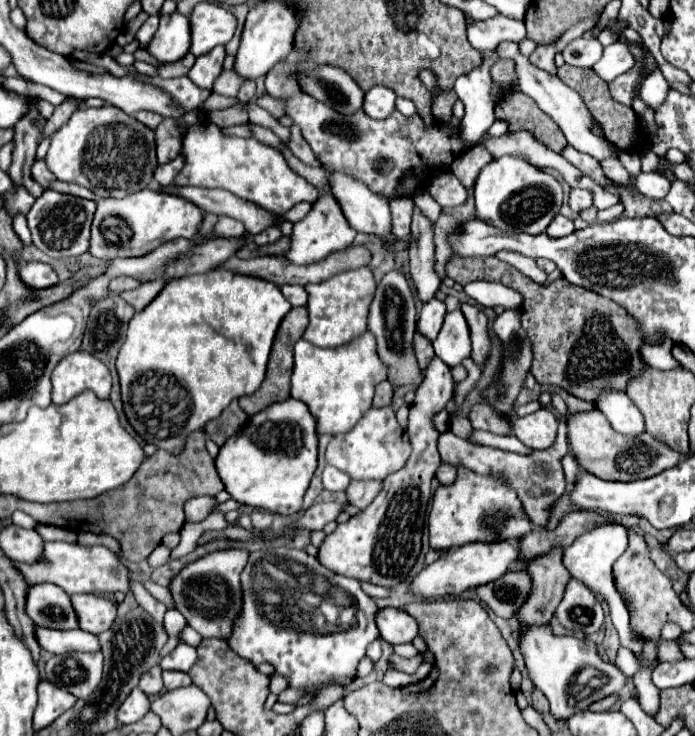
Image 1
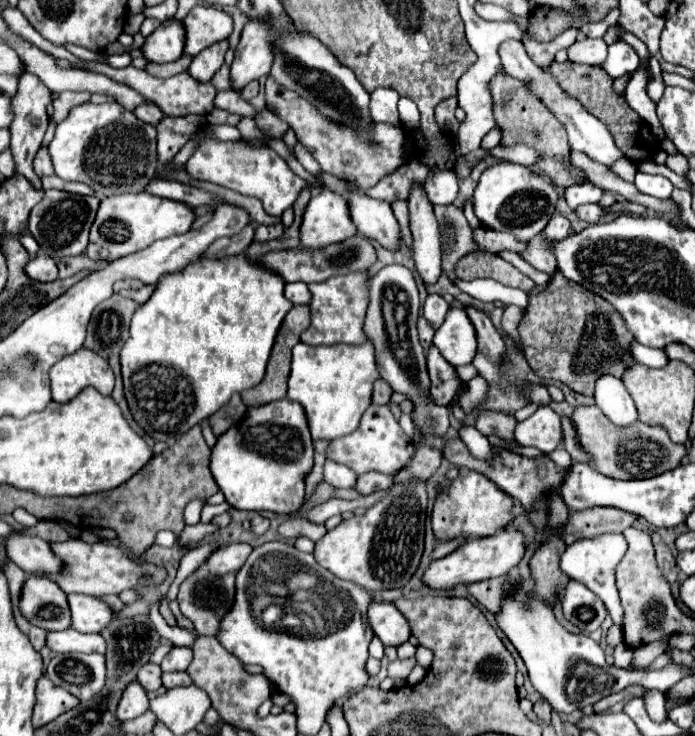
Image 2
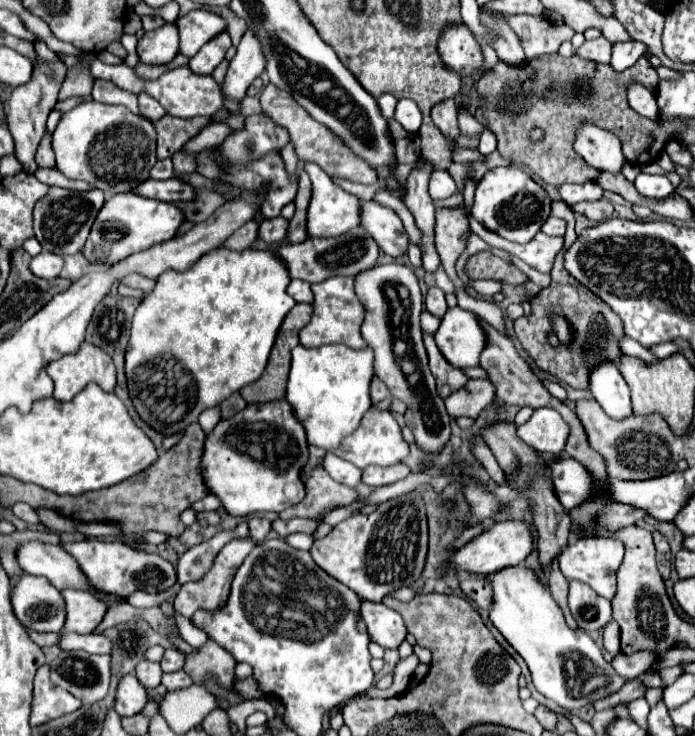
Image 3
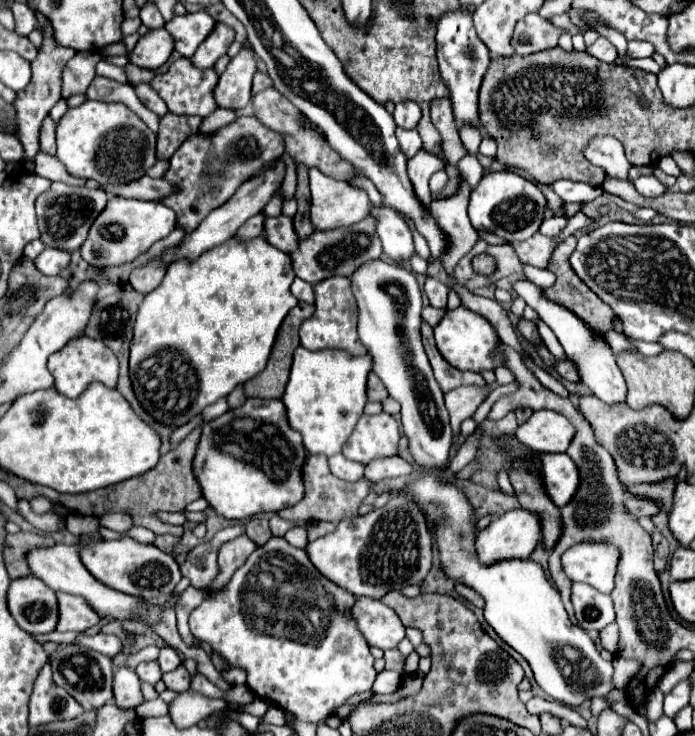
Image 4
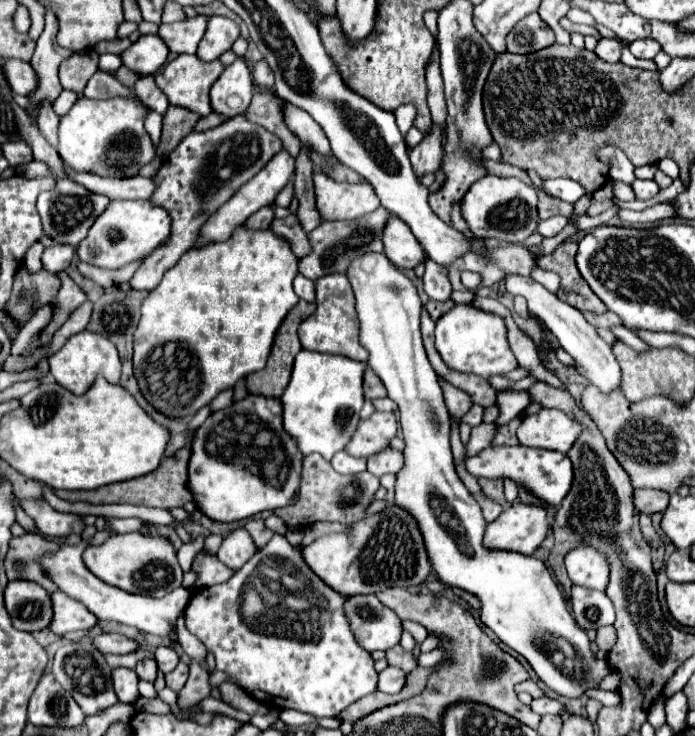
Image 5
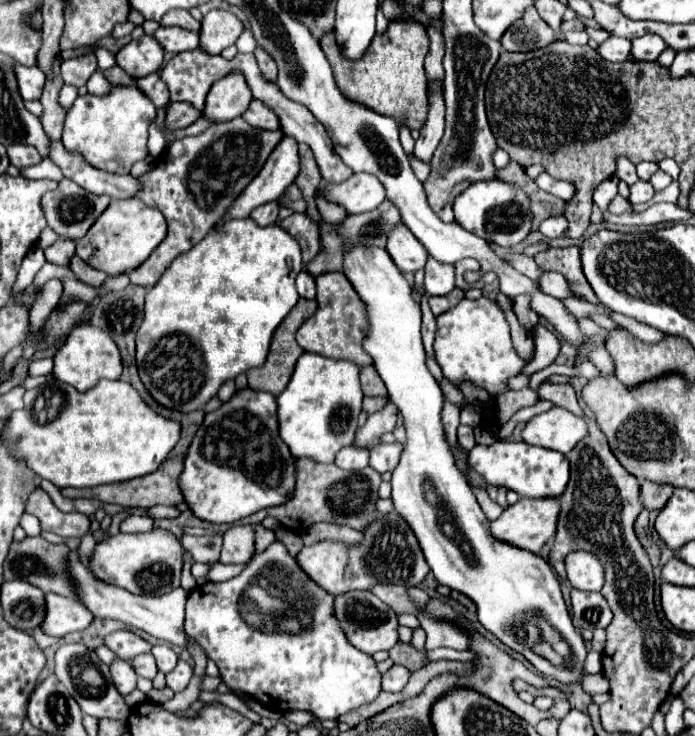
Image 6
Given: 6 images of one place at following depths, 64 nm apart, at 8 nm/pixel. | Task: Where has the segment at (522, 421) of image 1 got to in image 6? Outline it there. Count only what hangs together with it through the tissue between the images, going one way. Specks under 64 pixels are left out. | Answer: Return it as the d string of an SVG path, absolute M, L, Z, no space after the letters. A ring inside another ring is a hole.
M550 408L548 412L542 412L526 422L522 430L522 440L532 446L542 446L566 454L586 434L588 430L582 418L572 416L564 408Z

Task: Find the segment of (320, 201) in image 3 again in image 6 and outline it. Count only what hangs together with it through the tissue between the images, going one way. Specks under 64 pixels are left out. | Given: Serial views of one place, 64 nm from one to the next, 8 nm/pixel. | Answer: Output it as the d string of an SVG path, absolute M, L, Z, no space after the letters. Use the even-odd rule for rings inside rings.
M354 174L342 184L324 184L324 198L340 204L348 214L362 214L378 208L384 198L384 186L370 174Z

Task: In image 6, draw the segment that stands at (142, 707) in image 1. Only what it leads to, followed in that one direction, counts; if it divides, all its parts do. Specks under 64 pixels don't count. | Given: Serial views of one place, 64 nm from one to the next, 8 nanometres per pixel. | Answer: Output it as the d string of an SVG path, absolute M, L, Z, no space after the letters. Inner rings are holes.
M116 660L112 666L110 666L110 674L112 674L112 680L114 680L114 686L116 690L122 694L122 696L128 696L130 692L136 690L136 672L134 668L130 666L130 662L124 662L124 660Z

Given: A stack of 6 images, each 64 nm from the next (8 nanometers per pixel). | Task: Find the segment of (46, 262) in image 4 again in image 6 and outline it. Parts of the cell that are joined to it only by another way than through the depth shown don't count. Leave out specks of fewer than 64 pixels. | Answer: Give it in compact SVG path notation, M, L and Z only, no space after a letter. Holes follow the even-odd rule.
M56 240L50 248L44 250L44 254L48 262L56 266L68 266L74 256L74 250L76 250L76 244L72 240Z

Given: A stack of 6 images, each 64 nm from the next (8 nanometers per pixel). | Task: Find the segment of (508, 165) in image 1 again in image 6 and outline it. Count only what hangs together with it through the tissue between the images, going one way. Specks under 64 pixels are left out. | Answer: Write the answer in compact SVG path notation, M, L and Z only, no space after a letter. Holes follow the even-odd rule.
M498 178L476 182L468 190L464 190L454 202L454 216L462 228L498 246L520 244L530 234L532 228L530 196L516 184L508 184Z

